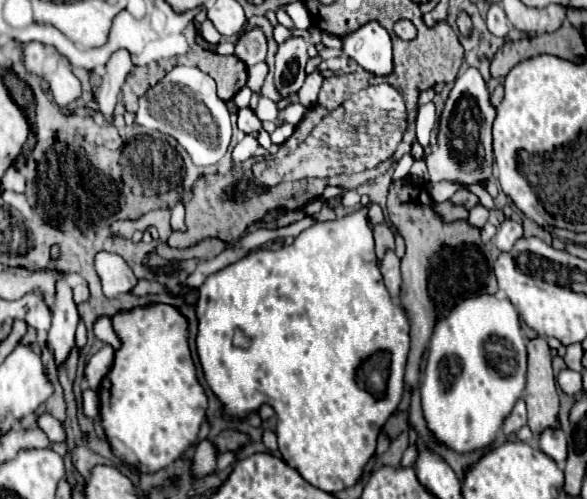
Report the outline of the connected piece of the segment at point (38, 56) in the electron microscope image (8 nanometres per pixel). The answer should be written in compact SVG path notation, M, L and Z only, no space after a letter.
M27 43L23 49L25 49L25 59L23 59L25 67L31 73L45 77L49 81L53 99L57 101L59 107L67 107L71 101L75 101L81 95L81 83L71 73L69 61L53 45Z

